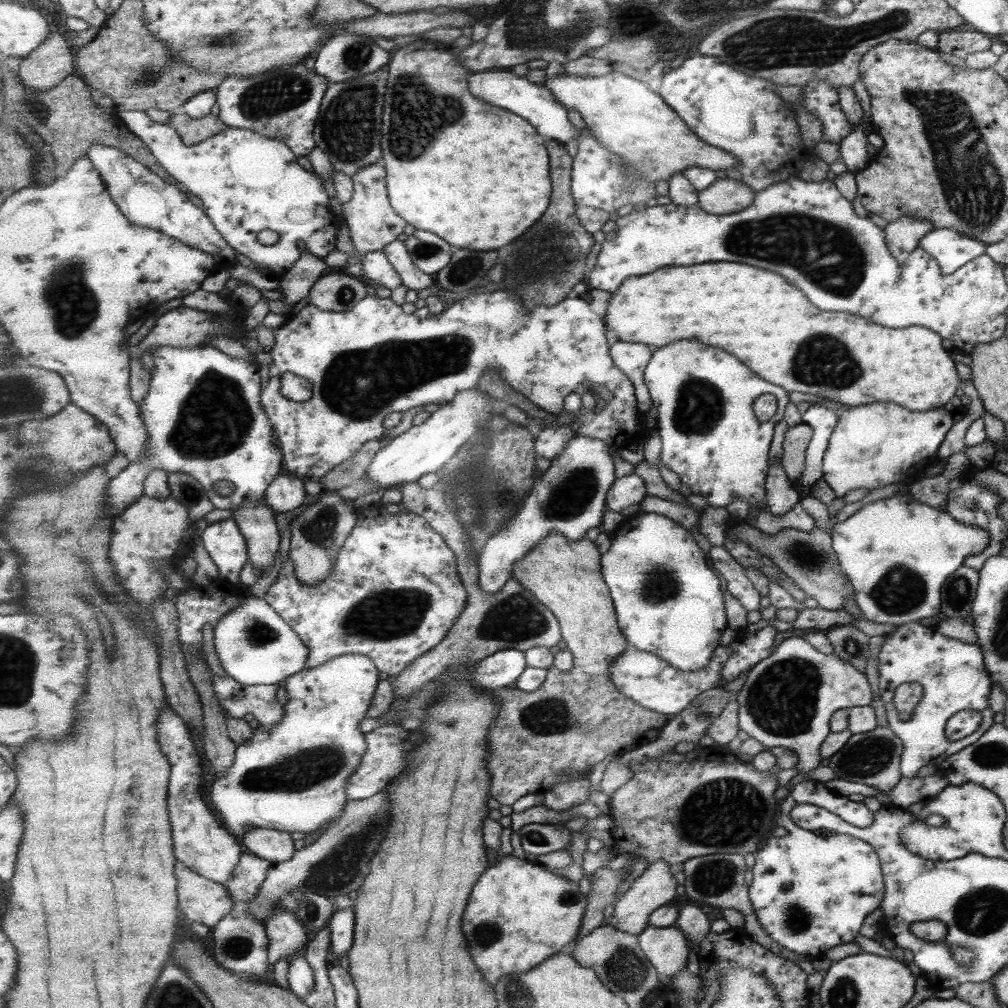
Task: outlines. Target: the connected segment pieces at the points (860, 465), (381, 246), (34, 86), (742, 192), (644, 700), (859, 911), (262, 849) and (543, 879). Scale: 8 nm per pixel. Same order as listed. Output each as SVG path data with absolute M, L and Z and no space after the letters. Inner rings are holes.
M874 402L866 406L848 408L838 416L838 423L830 435L828 448L823 457L822 478L840 498L843 498L848 490L856 488L866 488L870 492L894 482L914 482L923 476L928 466L936 459L940 443L954 426L956 414L958 410L952 403L927 411L908 410L894 402Z
M383 163L373 164L364 168L354 176L355 194L354 198L345 205L344 223L348 224L352 230L354 246L356 251L354 255L349 255L349 262L346 267L350 276L358 279L366 278L364 269L364 258L370 252L386 250L386 247L396 239L404 237L404 232L408 228L408 221L394 208L391 202L388 182L388 169ZM362 256L362 258L358 258Z
M52 32L44 46L23 59L20 76L34 92L50 92L76 72L76 60L66 35Z
M726 177L699 191L697 205L710 214L723 215L744 210L752 204L755 196L755 190L744 181Z
M630 644L629 649L614 663L613 677L618 688L624 694L630 695L634 700L642 703L642 706L662 714L676 716L688 709L698 694L706 695L706 690L723 684L725 664L732 653L732 645L717 646L713 660L706 666L706 669L690 672L674 666L661 655L640 650Z
M804 780L794 785L788 796L780 801L781 810L776 824L788 830L788 838L772 837L755 853L756 864L750 870L754 873L754 880L749 886L749 896L758 922L779 946L813 960L824 956L838 944L852 942L858 936L866 916L880 907L884 898L884 880L878 854L866 842L833 833L811 833L810 830L802 829L802 826L794 825L790 812L799 804L824 808L859 828L870 827L875 814L863 802L849 800L846 795L826 787L820 781Z
M256 828L243 838L250 852L274 863L289 862L296 850L296 840L290 832L270 828Z
M512 854L490 868L481 880L474 890L470 910L466 912L466 934L470 938L472 954L490 985L496 986L504 974L522 974L536 969L579 938L590 899L582 892L578 880L560 876L551 868Z

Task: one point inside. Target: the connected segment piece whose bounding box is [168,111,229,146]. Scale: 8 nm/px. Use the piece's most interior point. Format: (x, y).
(194, 131)

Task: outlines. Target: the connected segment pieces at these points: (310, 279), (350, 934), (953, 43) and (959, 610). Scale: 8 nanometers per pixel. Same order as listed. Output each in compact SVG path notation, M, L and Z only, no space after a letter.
M306 249L306 254L298 264L294 265L283 277L283 301L286 304L297 304L300 300L312 294L312 287L323 277L328 270L326 260Z
M356 908L338 909L329 922L333 930L332 953L336 960L339 956L349 956L356 938Z
M966 24L958 26L956 30L938 33L936 51L950 52L960 59L972 52L988 50L995 37L973 30Z
M960 566L942 583L939 612L945 618L966 618L972 612L978 583L979 571Z

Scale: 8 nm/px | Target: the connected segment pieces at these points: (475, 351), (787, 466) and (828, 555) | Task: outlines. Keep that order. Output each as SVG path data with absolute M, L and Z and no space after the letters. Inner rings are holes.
M496 290L494 292L483 292L472 295L468 298L458 300L444 313L437 317L427 317L425 320L420 320L416 314L406 314L402 305L396 304L391 297L380 298L378 295L368 294L366 298L354 309L348 312L336 312L322 310L321 307L314 306L314 304L308 304L301 311L292 313L289 316L288 322L284 324L284 327L276 332L277 343L269 352L272 358L270 367L270 381L269 386L263 390L261 400L265 411L269 414L272 419L273 425L275 426L275 432L281 440L281 447L285 453L285 467L286 471L292 472L301 479L309 480L312 476L325 477L336 468L348 461L350 458L357 457L360 451L365 448L367 442L384 438L387 428L385 427L385 418L389 417L392 412L408 413L410 409L421 407L423 408L426 404L438 404L448 403L454 401L461 393L468 390L479 389L482 377L489 374L490 369L498 370L505 380L510 382L510 385L518 390L521 394L524 394L530 401L540 405L544 410L556 415L567 414L566 401L567 398L577 391L586 389L586 386L591 382L608 387L610 392L613 394L612 400L607 403L602 403L598 411L588 420L578 423L576 426L577 432L582 432L586 436L591 438L601 438L605 440L612 447L612 444L616 446L626 446L626 444L638 442L639 440L646 440L649 434L648 429L643 426L643 414L641 413L641 407L638 406L637 400L637 388L634 385L632 379L626 374L624 370L614 364L614 358L610 354L610 340L606 336L605 319L600 318L590 302L582 299L579 296L573 295L566 297L564 302L560 302L558 306L538 306L536 310L528 310L526 308L526 302L522 302L522 294L520 292L513 292L508 290ZM294 372L302 377L309 378L311 382L315 383L315 394L312 400L308 402L296 402L293 399L286 398L283 392L282 377L286 373Z
M804 423L789 427L786 432L781 466L792 485L798 484L798 480L805 470L806 449L812 435L812 427Z
M735 516L728 519L726 531L730 538L750 544L752 550L768 556L798 588L801 588L807 597L818 601L820 608L826 610L844 609L846 601L855 598L854 587L850 584L846 573L838 562L836 551L831 545L830 531L818 527L812 532L802 532L796 528L783 528L775 535L766 534L760 529L752 527L746 519Z

